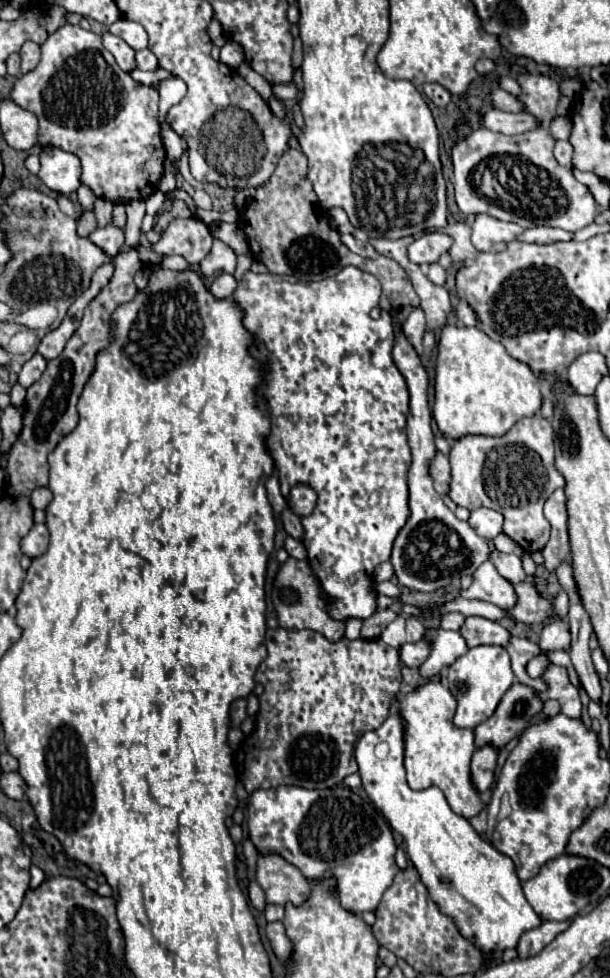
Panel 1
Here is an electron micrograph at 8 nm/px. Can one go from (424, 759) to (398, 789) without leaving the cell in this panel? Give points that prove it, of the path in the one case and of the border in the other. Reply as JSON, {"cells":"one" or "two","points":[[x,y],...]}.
{"cells":"two","points":[[398,712],[398,714],[402,715],[402,720],[405,722],[404,766],[409,787],[414,790],[425,790],[432,786],[439,787],[453,810]]}

